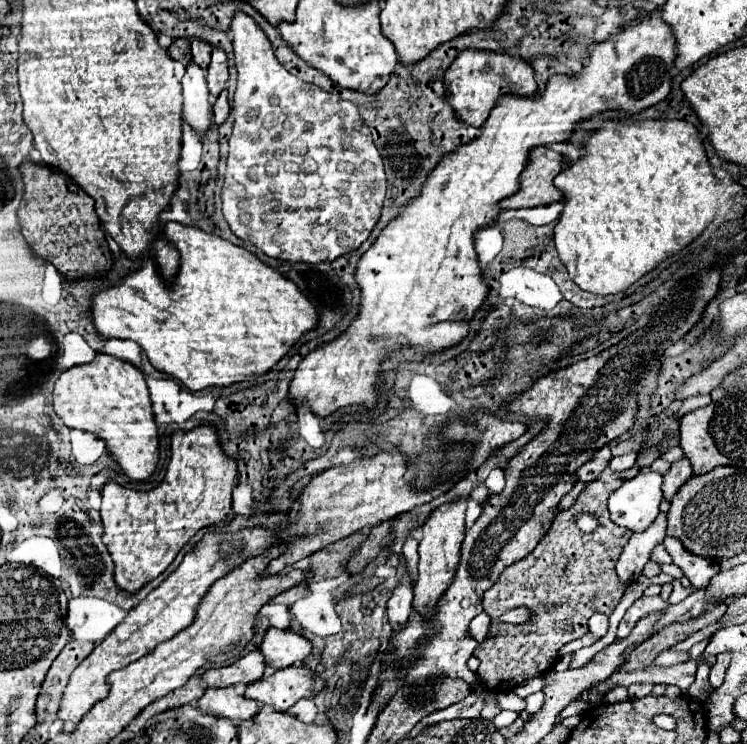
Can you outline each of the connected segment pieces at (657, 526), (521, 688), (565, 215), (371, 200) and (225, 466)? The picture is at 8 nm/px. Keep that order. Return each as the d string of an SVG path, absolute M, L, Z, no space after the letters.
M659 512L659 518L655 518L647 530L633 532L617 562L617 574L621 582L629 584L641 574L643 566L649 562L651 550L663 542L665 530L667 530L667 514Z
M537 674L537 676L533 676L533 678L523 680L513 692L515 692L519 698L527 698L529 694L539 692L539 690L543 690L543 688L545 688L545 674Z
M603 120L603 126L597 130L591 130L583 142L583 156L577 162L571 162L565 170L561 170L553 184L555 188L563 194L563 212L553 228L553 240L555 240L555 248L559 254L559 260L565 264L571 280L593 294L617 294L627 290L635 280L639 280L641 276L645 276L649 270L653 270L661 260L665 260L669 254L681 250L683 246L687 246L693 238L697 238L707 226L709 222L715 218L715 212L719 212L719 202L721 196L725 192L725 184L715 178L709 166L709 158L712 155L707 152L706 146L701 144L699 140L699 132L697 128L687 122L687 120Z
M235 12L231 18L231 28L229 34L233 38L233 50L235 50L235 66L237 66L237 90L235 90L235 124L233 124L233 134L229 138L229 158L227 158L227 172L225 172L225 182L223 182L223 214L225 220L229 222L229 228L245 242L255 244L261 252L265 252L271 258L279 260L291 260L291 262L323 262L323 260L335 260L337 256L343 256L355 248L359 248L373 226L377 224L385 200L385 172L383 172L383 160L379 158L379 150L375 148L371 134L363 122L363 118L357 112L357 106L341 100L335 94L329 94L313 84L307 84L293 74L289 74L279 60L275 58L271 50L271 42L265 36L265 32L259 28L259 24L247 16L245 12Z
M205 424L187 432L177 430L171 434L171 460L167 466L167 474L165 480L159 482L159 486L155 486L153 490L129 490L109 480L101 490L101 520L105 526L103 542L115 562L115 582L127 592L137 592L143 584L157 578L175 560L175 554L189 542L189 538L197 530L221 520L231 520L235 516L231 508L231 490L235 478L237 462L223 452L217 428L213 424Z

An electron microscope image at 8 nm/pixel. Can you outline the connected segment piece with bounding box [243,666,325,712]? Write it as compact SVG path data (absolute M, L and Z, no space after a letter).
M287 666L287 668L281 668L277 672L273 672L271 676L263 676L251 684L247 684L245 688L245 698L251 698L255 702L261 702L261 704L269 704L273 706L275 710L287 710L291 708L299 698L309 698L313 696L315 692L319 692L321 688L325 686L323 678L319 678L315 672L311 672L309 668L305 666Z

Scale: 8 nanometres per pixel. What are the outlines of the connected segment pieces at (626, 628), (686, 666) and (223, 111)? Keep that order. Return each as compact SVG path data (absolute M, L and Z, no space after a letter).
M641 596L639 600L633 602L633 606L625 612L619 628L617 628L617 638L623 638L631 632L631 626L635 626L635 622L649 614L649 612L655 612L655 610L665 610L669 604L661 600L661 596Z
M687 660L687 662L681 662L677 666L647 667L641 672L613 672L611 678L597 684L591 692L607 694L609 690L618 686L627 688L635 683L673 684L679 688L689 688L695 680L695 668L697 668L695 660Z
M223 90L219 96L217 96L217 102L213 106L213 116L215 116L215 124L223 124L229 116L229 104L227 104L227 90Z

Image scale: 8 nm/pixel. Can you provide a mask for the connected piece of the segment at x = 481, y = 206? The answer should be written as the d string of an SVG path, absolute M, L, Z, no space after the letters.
M639 10L631 24L623 26L607 40L593 44L593 50L579 74L553 74L545 90L535 96L519 96L511 92L503 94L485 124L479 128L481 134L439 160L439 164L427 174L419 196L401 206L399 214L381 230L371 248L359 258L355 270L355 282L361 290L359 314L343 334L311 350L299 362L295 378L291 380L289 400L295 404L307 404L317 416L329 416L337 408L349 404L365 404L367 408L373 408L377 402L375 386L379 362L389 350L413 344L421 354L429 354L459 344L469 332L469 328L463 328L463 320L471 320L473 312L487 296L487 286L481 278L481 268L473 248L473 232L497 218L501 212L497 206L499 200L511 196L511 192L517 192L519 174L525 168L529 150L539 144L565 142L573 132L575 122L591 118L603 110L625 110L629 114L637 114L661 102L671 90L671 68L675 56L677 40L671 26L659 14Z

